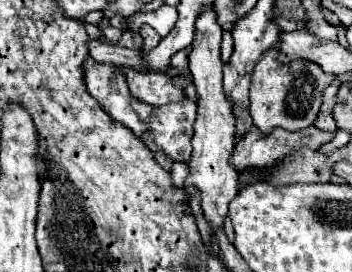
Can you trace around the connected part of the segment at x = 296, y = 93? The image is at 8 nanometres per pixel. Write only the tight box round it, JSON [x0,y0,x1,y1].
[250,42,334,134]

